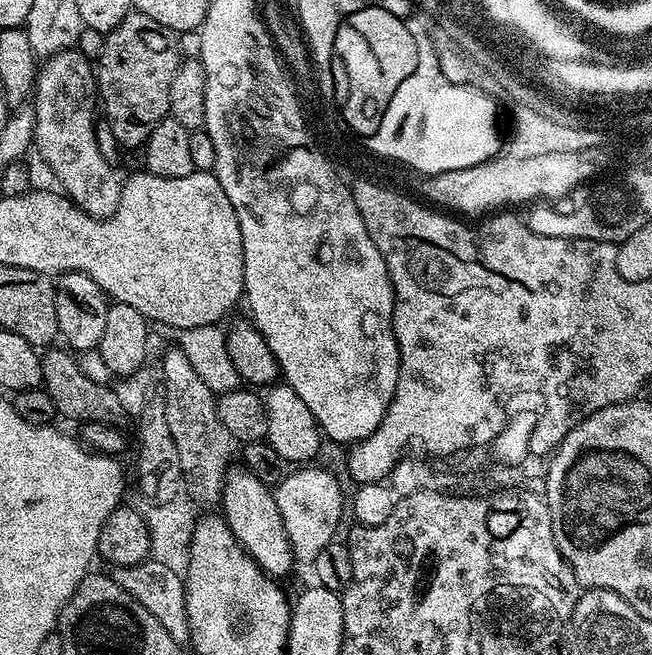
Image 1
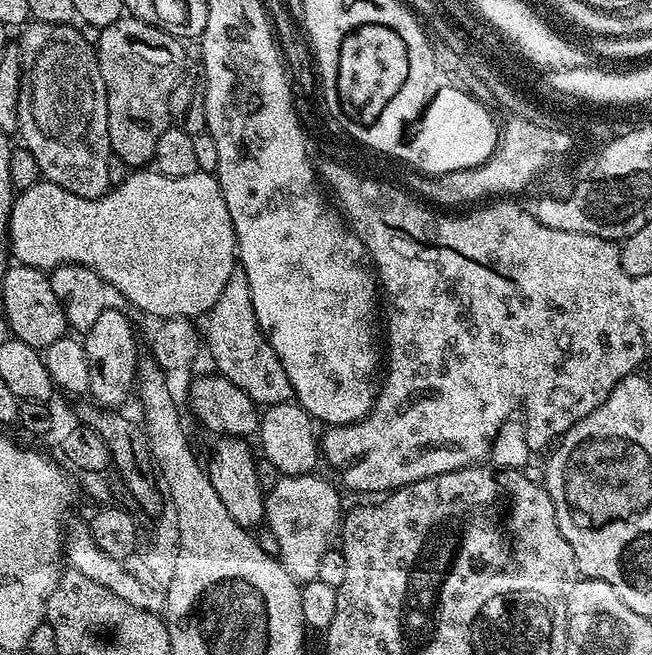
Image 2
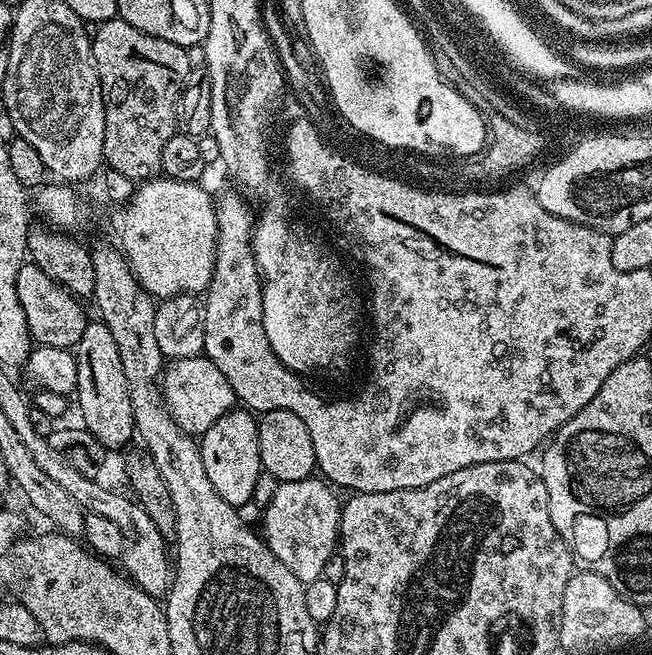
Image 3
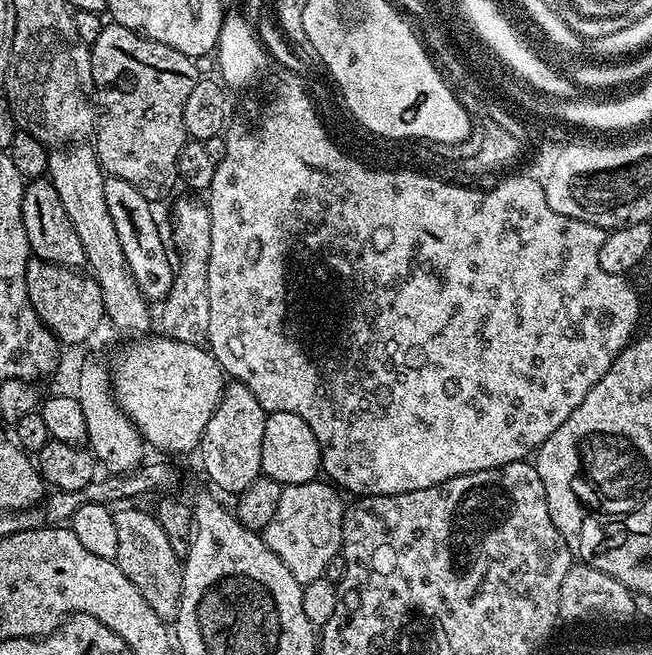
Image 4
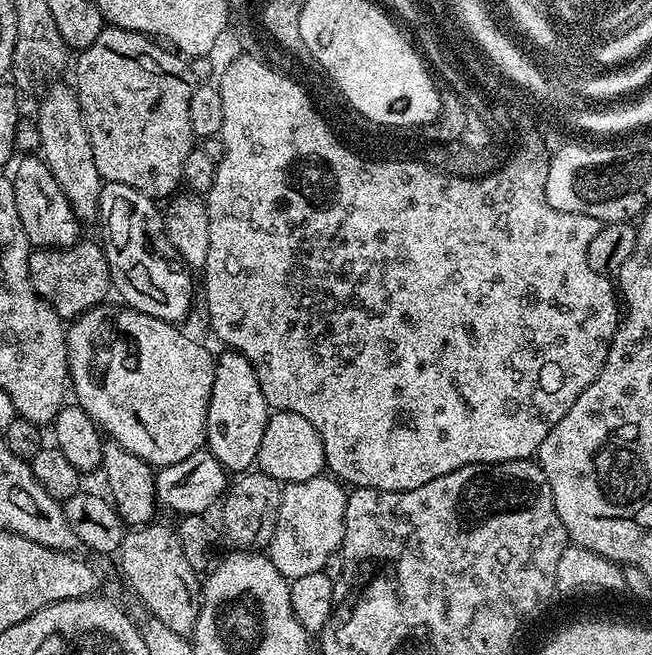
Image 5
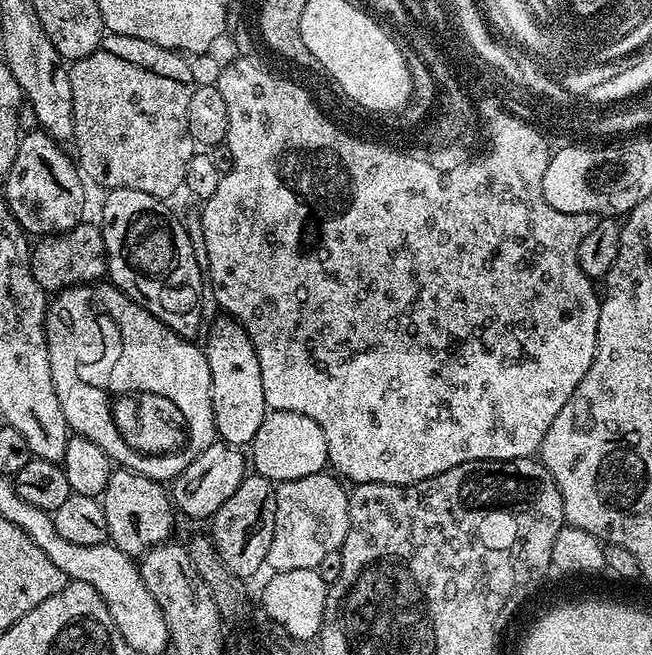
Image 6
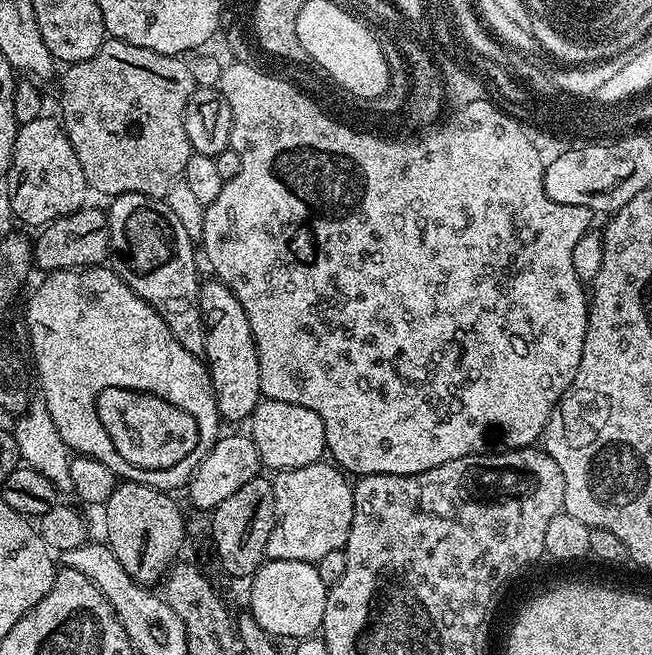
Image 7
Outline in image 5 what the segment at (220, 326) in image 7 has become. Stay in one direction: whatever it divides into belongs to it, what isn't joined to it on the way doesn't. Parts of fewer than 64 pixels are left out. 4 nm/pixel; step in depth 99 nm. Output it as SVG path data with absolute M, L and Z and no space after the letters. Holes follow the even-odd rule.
M224 350L221 353L221 356L215 357L214 386L210 390L210 402L204 427L206 448L214 454L214 458L223 466L225 472L239 474L249 471L256 464L258 446L262 446L262 434L266 431L270 409L262 394L262 386L258 386L258 374L254 374L254 366L250 366L250 362L241 352Z

